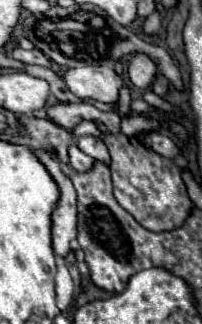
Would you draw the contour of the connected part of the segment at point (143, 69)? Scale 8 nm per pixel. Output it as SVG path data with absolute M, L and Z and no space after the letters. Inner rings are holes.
M135 54L129 62L129 80L137 86L137 88L149 88L155 80L155 72L157 66L153 64L153 60L147 54Z

